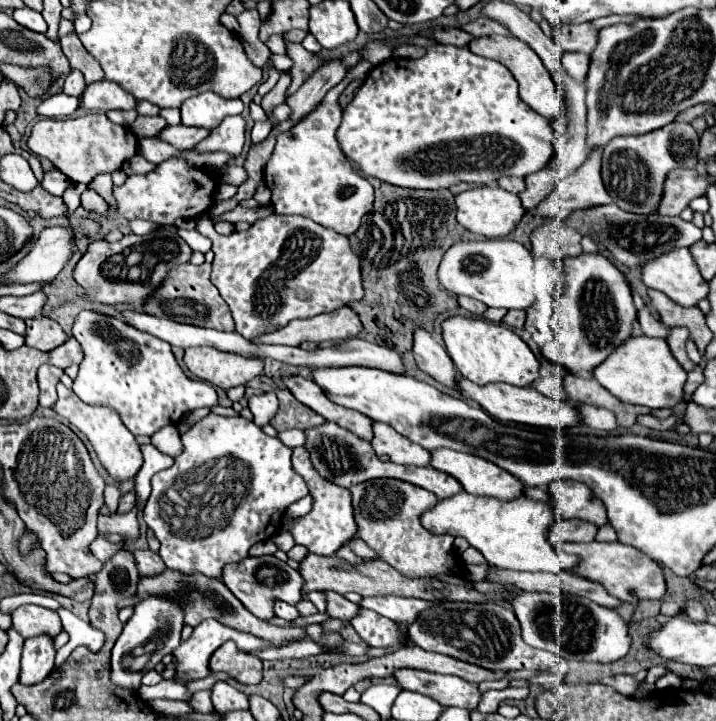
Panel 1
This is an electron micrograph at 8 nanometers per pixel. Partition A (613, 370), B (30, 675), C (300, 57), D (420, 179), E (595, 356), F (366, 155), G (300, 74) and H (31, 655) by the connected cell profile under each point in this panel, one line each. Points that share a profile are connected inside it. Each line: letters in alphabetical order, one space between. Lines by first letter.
A
B H
C G
D F
E

